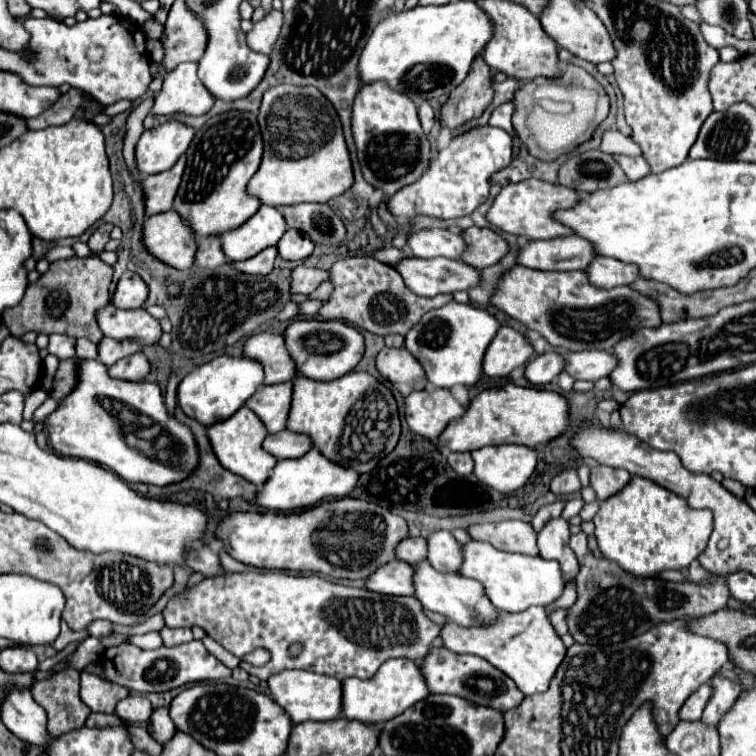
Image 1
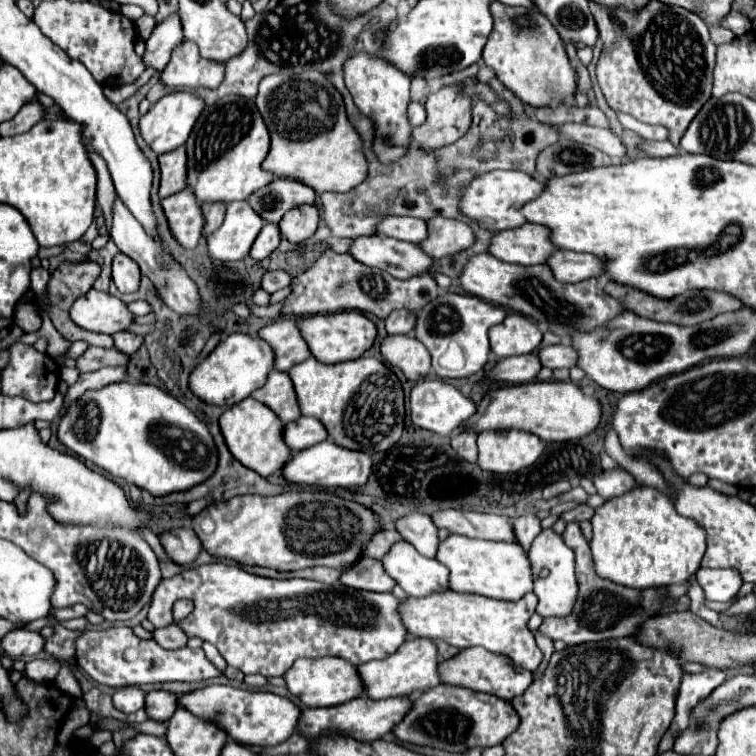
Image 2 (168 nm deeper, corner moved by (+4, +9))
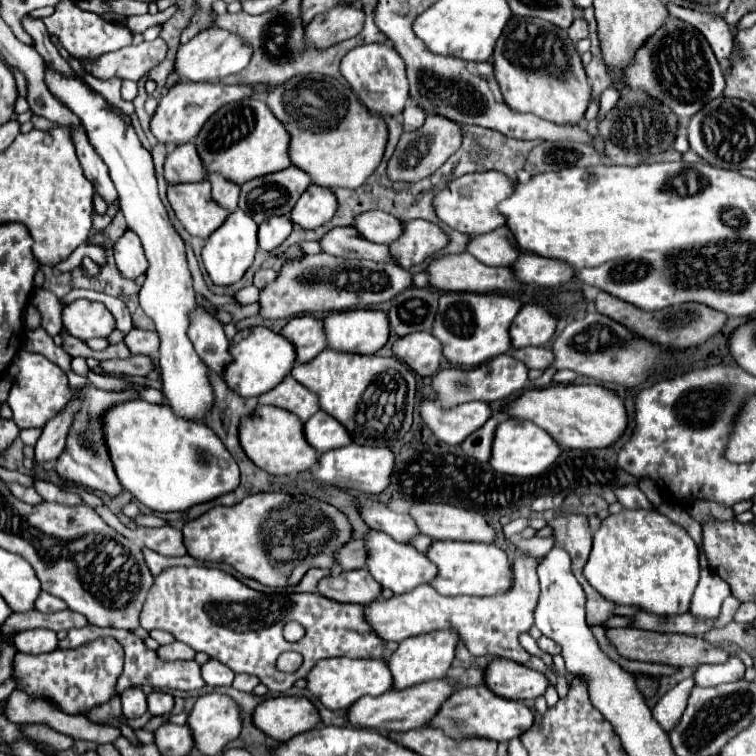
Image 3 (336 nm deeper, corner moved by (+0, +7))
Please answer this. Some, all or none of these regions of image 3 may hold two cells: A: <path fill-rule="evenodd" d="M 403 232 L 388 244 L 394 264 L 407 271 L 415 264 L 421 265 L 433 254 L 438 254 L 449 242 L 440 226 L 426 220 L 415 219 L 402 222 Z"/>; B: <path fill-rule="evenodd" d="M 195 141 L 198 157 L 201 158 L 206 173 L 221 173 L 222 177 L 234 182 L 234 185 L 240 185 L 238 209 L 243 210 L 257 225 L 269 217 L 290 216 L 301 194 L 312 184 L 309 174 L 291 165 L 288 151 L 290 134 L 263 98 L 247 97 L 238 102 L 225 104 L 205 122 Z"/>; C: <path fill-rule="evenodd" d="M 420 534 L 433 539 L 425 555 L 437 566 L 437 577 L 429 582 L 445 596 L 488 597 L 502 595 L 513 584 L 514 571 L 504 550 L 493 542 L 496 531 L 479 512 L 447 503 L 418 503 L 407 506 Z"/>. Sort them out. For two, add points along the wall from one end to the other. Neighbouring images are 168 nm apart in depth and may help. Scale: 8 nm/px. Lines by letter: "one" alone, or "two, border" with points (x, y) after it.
A: one
B: two, border (290, 165), (278, 171), (252, 177), (240, 185)
C: two, border (433, 540), (446, 539), (492, 543)

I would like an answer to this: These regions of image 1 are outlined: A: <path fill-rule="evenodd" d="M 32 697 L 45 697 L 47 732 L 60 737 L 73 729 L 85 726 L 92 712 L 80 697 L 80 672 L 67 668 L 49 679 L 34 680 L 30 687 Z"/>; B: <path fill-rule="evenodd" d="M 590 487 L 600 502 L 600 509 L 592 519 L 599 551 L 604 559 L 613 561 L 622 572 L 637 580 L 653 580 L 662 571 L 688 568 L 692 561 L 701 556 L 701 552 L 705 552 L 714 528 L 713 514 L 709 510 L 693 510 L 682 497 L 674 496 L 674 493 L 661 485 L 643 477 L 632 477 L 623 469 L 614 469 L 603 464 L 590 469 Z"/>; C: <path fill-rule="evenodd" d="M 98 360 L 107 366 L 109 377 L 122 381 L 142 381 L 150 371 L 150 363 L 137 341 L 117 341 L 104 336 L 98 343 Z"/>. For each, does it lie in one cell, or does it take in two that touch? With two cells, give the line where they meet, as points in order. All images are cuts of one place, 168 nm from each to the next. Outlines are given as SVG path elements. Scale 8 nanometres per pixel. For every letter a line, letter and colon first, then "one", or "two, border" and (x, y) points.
A: one
B: two, border (632, 477), (621, 491), (600, 502)
C: two, border (141, 352), (124, 356), (107, 366)

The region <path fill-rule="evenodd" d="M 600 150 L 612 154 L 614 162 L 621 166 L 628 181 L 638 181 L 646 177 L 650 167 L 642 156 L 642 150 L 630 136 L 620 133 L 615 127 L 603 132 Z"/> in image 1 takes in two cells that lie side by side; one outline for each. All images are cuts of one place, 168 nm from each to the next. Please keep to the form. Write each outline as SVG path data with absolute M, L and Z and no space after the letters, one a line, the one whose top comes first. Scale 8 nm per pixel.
M615 127L603 132L600 150L607 154L642 156L642 150L630 136L620 133Z
M612 154L614 162L621 166L622 172L628 181L638 181L646 177L650 172L650 167L643 156L629 156L624 154Z

